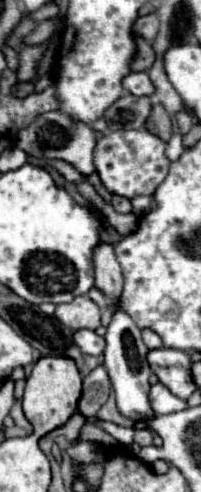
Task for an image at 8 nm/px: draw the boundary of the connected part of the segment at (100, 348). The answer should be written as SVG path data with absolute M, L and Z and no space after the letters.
M79 329L75 331L73 339L77 341L79 349L85 353L85 355L101 355L105 351L105 339L99 337L95 331L91 329Z

